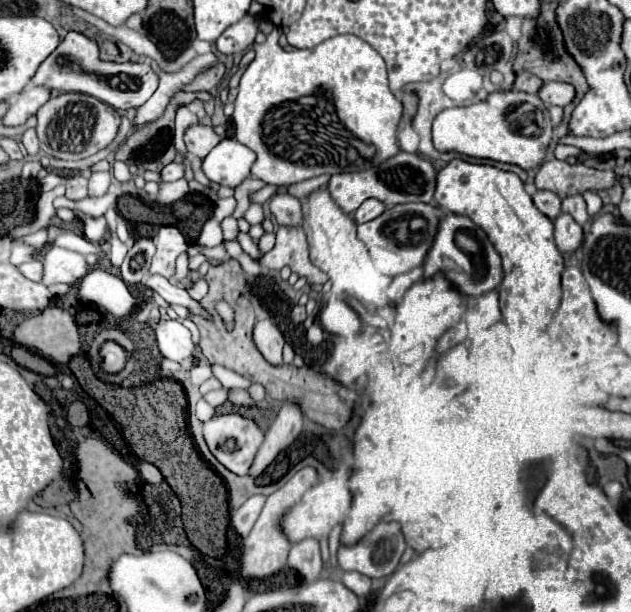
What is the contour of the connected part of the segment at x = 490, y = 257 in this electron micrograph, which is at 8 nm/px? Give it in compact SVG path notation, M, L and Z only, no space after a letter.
M446 213L438 221L434 243L424 259L424 279L442 273L460 293L480 297L484 291L492 291L502 281L502 263L488 235L472 223L472 219L456 213Z

